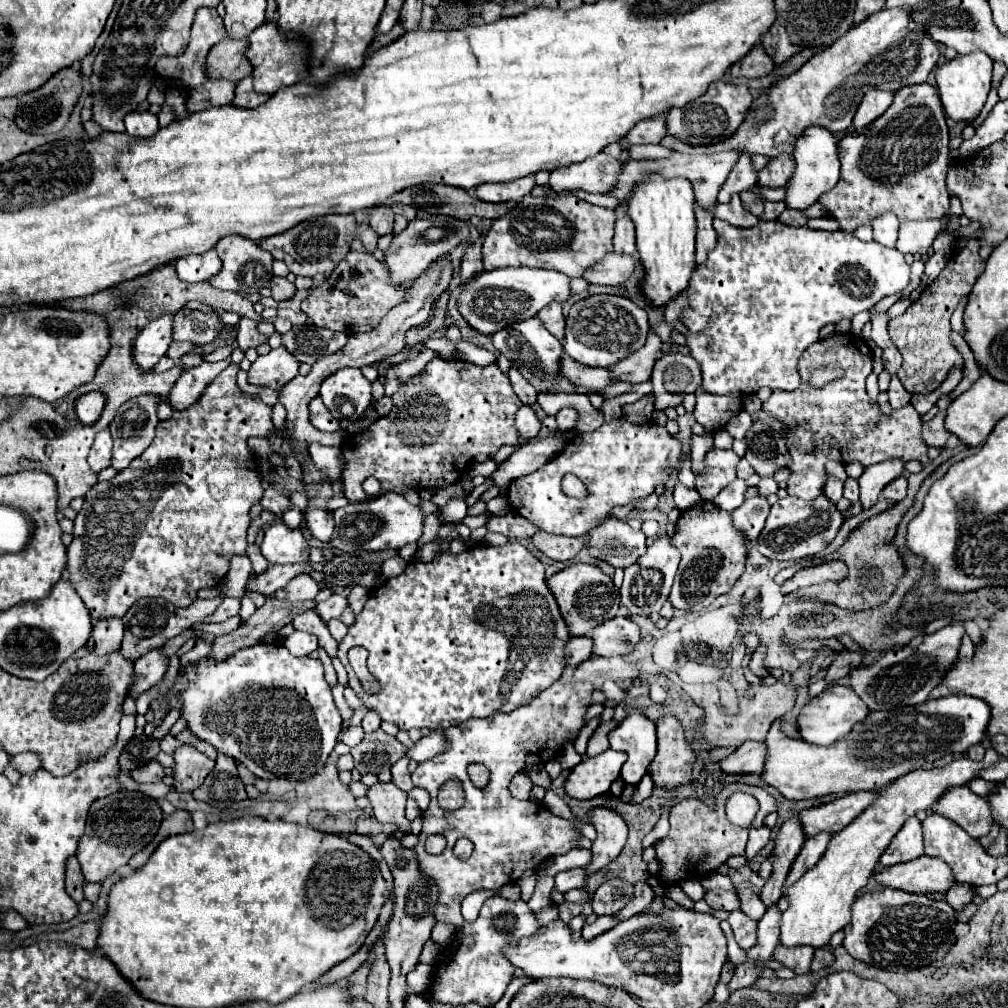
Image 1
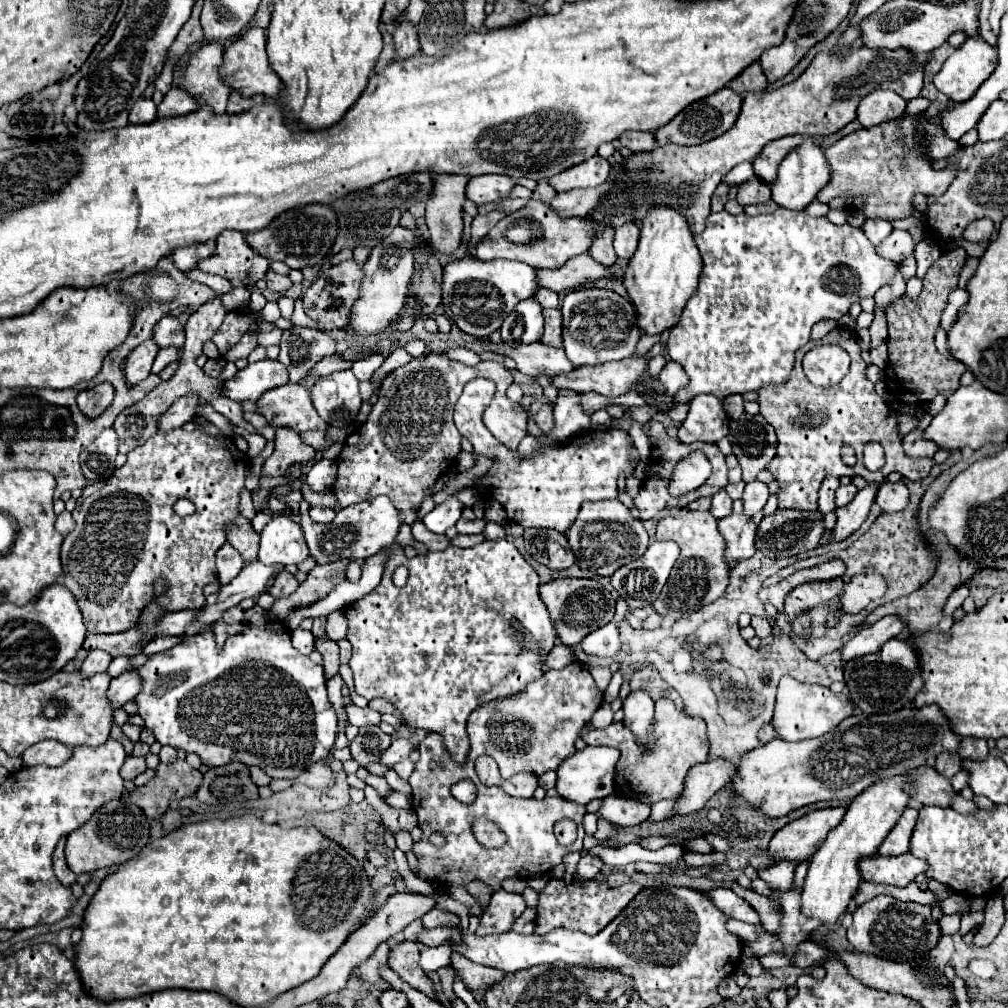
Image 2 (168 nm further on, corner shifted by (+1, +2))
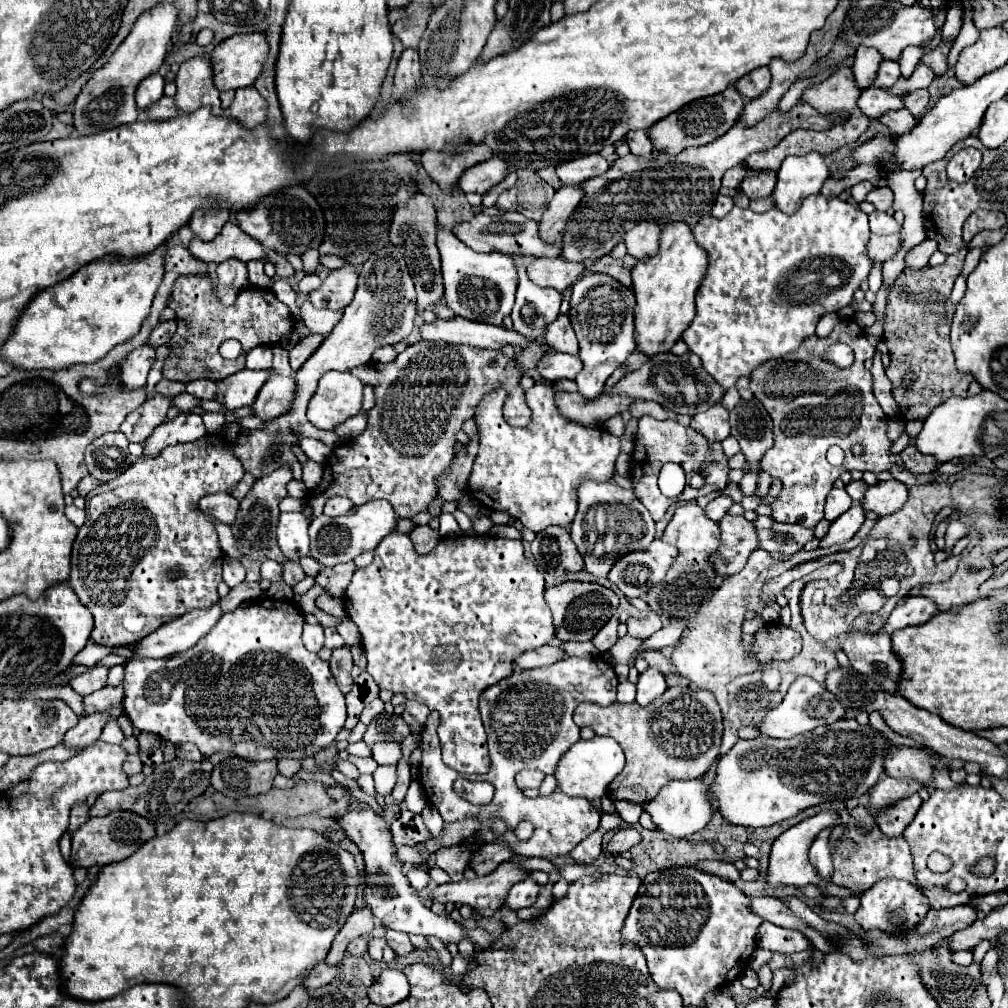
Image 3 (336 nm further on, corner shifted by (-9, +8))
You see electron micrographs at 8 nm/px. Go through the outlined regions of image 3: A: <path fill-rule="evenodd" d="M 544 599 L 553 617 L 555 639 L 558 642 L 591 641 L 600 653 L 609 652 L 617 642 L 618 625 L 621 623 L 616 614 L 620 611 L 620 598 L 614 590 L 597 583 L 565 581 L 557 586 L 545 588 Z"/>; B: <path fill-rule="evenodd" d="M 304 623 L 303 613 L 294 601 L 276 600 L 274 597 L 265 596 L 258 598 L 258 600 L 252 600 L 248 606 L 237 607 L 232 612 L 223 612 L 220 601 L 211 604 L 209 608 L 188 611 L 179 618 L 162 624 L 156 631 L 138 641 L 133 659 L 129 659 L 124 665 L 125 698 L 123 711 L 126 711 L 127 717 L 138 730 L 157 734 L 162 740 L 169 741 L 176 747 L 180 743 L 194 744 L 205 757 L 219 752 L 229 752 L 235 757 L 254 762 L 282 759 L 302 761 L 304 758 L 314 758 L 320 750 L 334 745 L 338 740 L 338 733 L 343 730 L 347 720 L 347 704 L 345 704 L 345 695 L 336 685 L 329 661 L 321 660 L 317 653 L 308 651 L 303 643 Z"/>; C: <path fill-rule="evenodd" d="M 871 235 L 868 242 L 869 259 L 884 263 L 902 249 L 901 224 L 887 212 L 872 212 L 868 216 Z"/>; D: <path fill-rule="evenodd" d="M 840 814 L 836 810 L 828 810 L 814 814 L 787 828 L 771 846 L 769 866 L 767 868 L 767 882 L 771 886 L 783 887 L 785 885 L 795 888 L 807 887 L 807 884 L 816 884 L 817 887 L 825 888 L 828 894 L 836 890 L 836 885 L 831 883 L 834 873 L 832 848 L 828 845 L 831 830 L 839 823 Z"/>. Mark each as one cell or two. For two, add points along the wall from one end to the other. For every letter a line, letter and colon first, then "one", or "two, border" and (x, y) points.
A: two, border (615, 616), (602, 627), (591, 640)
B: two, border (223, 612), (215, 624), (188, 649), (162, 657), (134, 657)
C: two, border (900, 233), (885, 234), (871, 234)
D: two, border (831, 829), (824, 829), (808, 850), (808, 861), (815, 872), (823, 880), (830, 881)

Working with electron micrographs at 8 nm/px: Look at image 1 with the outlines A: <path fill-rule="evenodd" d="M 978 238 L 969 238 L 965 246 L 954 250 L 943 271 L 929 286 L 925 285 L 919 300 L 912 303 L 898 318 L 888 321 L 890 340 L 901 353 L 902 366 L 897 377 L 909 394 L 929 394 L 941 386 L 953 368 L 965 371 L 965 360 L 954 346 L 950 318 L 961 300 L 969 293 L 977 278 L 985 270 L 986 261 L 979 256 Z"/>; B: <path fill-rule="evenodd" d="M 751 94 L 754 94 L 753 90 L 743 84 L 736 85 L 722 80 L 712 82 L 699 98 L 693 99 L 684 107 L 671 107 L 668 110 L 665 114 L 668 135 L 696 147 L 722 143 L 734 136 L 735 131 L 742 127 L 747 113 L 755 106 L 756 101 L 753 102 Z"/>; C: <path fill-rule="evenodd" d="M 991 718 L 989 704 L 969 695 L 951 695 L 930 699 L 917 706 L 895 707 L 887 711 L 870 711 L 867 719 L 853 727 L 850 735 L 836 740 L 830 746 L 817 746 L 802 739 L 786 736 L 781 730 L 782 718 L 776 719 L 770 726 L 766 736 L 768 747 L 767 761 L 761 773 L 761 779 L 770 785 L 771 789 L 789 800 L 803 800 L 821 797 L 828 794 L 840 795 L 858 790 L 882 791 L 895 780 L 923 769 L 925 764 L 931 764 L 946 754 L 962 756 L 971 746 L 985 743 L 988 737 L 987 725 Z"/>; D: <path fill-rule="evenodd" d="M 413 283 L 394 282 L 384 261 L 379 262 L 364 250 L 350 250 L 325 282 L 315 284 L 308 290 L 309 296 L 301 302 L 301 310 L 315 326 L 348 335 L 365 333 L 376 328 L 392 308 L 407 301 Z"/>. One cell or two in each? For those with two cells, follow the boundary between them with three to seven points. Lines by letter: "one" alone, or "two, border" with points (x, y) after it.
A: one
B: one
C: one
D: one

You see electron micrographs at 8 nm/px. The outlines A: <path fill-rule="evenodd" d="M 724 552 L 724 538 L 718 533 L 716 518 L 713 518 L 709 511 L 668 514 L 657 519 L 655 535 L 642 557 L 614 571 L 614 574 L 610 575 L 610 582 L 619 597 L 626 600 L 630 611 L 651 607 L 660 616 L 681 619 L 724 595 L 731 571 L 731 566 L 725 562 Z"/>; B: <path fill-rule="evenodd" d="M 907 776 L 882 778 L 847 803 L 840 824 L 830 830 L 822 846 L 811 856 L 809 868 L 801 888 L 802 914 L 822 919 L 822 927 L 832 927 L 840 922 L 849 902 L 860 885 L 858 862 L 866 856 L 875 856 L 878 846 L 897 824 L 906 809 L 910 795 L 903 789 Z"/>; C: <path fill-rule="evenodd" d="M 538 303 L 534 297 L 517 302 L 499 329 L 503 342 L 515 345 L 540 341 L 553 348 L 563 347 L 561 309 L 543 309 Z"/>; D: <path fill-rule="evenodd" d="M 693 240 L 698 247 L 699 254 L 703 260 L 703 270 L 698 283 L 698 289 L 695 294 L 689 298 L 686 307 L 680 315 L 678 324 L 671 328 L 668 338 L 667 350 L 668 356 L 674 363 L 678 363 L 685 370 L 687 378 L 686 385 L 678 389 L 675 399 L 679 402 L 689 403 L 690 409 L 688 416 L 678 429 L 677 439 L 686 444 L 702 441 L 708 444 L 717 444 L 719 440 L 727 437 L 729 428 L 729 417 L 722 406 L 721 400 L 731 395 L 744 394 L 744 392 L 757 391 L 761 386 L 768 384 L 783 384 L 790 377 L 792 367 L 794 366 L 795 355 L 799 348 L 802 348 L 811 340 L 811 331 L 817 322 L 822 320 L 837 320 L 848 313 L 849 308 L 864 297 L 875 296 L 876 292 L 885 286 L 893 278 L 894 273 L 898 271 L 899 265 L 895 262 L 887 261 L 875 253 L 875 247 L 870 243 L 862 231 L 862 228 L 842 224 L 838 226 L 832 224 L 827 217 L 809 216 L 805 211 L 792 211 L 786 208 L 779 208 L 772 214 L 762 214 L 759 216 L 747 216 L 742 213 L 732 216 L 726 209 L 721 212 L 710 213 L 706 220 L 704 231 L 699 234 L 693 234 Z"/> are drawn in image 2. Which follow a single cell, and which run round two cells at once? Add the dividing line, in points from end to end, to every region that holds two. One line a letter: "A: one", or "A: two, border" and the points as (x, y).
A: two, border (653, 538), (672, 540), (678, 547), (678, 556), (665, 584), (650, 603), (651, 606)
B: one
C: two, border (543, 309), (544, 323), (539, 340)
D: two, border (720, 400), (709, 393), (698, 393), (689, 403)

